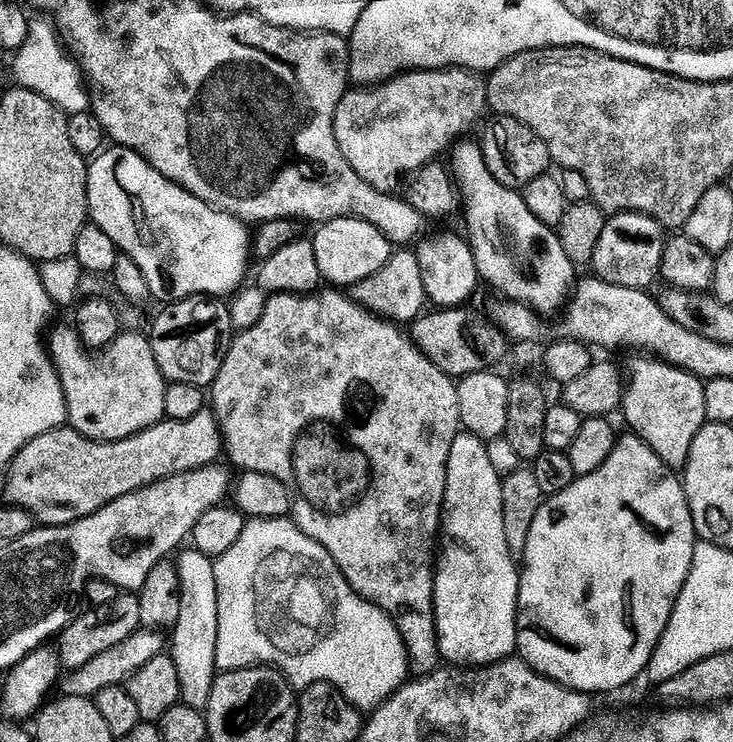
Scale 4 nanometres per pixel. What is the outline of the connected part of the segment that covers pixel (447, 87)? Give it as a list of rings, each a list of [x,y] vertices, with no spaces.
[[[463,70],[406,72],[375,88],[350,90],[334,114],[338,150],[367,184],[388,186],[384,184],[403,172],[416,174],[433,163],[440,150],[449,147],[448,140],[455,141],[486,112],[487,102],[487,83]]]

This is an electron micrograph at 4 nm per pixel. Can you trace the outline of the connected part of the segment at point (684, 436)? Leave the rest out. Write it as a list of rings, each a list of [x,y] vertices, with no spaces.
[[[644,358],[640,365],[630,372],[630,385],[624,393],[624,407],[622,417],[629,424],[631,435],[640,439],[667,468],[683,470],[688,465],[690,458],[690,446],[694,446],[694,438],[698,438],[698,430],[702,430],[707,421],[706,394],[704,393],[705,381],[698,376],[692,376],[689,372],[683,372],[680,368],[673,368],[655,358]]]

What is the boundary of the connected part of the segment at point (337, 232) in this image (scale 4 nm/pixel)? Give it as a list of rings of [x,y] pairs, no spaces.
[[[341,216],[338,220],[330,220],[319,225],[312,245],[314,254],[318,254],[318,270],[325,281],[332,286],[351,286],[369,280],[386,262],[394,251],[377,228],[365,220],[355,220],[349,216]]]

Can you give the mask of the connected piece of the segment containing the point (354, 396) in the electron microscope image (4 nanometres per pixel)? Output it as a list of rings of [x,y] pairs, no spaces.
[[[320,290],[307,296],[282,294],[268,297],[268,305],[266,310],[262,310],[262,318],[258,318],[258,326],[239,333],[233,339],[230,350],[222,362],[222,370],[218,370],[218,378],[210,385],[210,408],[220,420],[226,441],[226,456],[229,456],[240,470],[271,476],[292,472],[291,483],[294,485],[295,495],[299,497],[294,504],[296,525],[327,550],[330,558],[334,558],[338,570],[342,570],[346,582],[362,600],[368,600],[374,606],[378,606],[392,619],[398,634],[404,640],[404,648],[408,651],[409,673],[416,678],[433,676],[442,664],[434,604],[438,537],[442,532],[450,446],[454,446],[454,438],[462,432],[457,381],[432,365],[407,335],[400,336],[401,329],[397,325],[365,311],[359,304],[353,303],[345,293],[343,296],[340,293],[343,291],[324,291]]]

